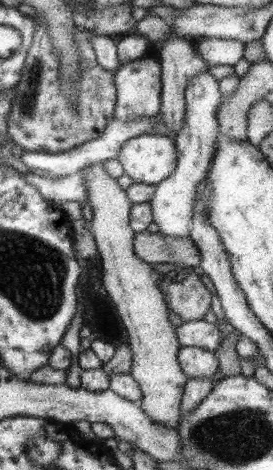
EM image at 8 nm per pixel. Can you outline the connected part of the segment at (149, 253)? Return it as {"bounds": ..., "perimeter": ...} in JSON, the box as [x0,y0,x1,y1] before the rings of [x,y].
{"bounds":[134,232,200,270],"perimeter":[[[137,232],[134,237],[134,250],[141,261],[152,265],[158,263],[175,264],[180,270],[199,266],[200,253],[191,238],[178,238],[162,234]]]}

